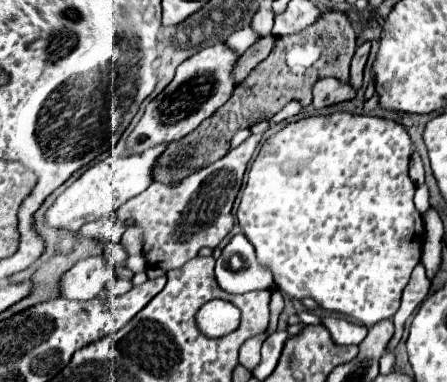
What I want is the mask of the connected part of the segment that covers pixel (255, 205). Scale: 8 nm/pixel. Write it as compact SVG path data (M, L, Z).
M338 110L338 112L326 114L326 116L322 116L322 114L320 116L306 116L306 118L294 120L294 122L286 120L276 134L266 138L266 142L262 144L262 148L260 148L260 152L258 152L258 156L252 162L252 168L248 172L248 182L246 182L246 188L242 192L236 216L238 216L238 222L240 222L244 236L250 240L250 244L256 250L258 262L272 272L276 288L280 288L284 294L288 294L290 298L296 298L296 300L314 298L324 310L352 316L368 328L384 318L394 316L398 306L400 306L402 290L408 284L414 266L420 262L422 234L424 234L424 220L422 220L420 212L418 212L418 220L416 220L416 206L414 206L416 186L408 174L410 154L412 154L412 142L410 142L410 136L402 124L388 120L388 118L366 116L366 114L346 112L346 110Z

